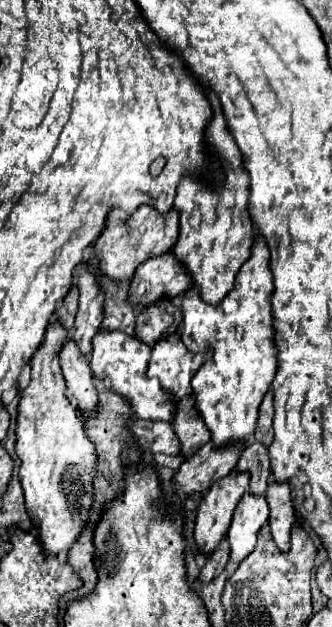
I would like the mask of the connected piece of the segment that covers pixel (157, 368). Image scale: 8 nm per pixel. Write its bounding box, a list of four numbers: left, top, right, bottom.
[147,334,211,400]

